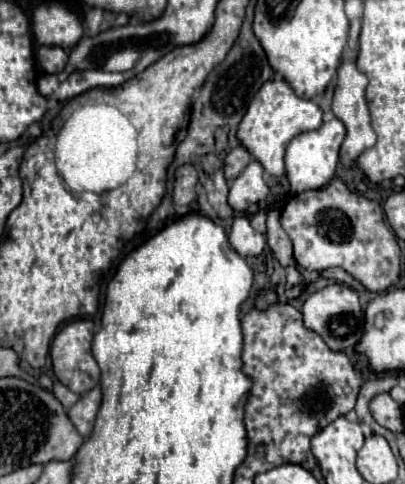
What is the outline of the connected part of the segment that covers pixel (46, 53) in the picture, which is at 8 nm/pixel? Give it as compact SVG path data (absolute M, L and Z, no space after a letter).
M40 47L36 53L38 67L46 73L60 73L66 67L68 55L60 47Z

